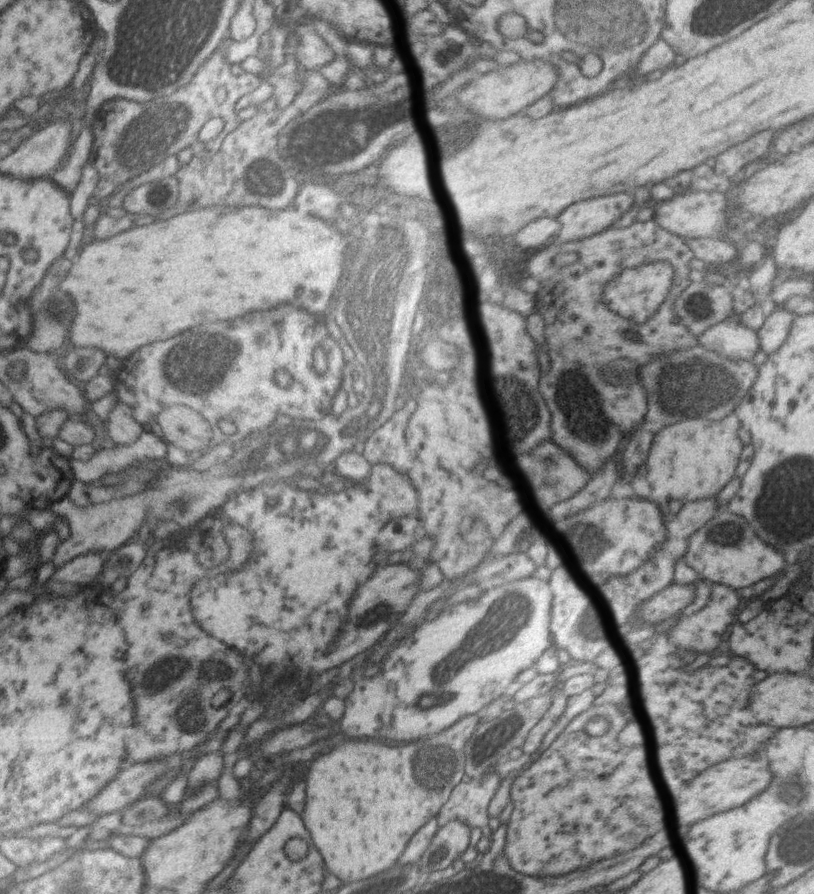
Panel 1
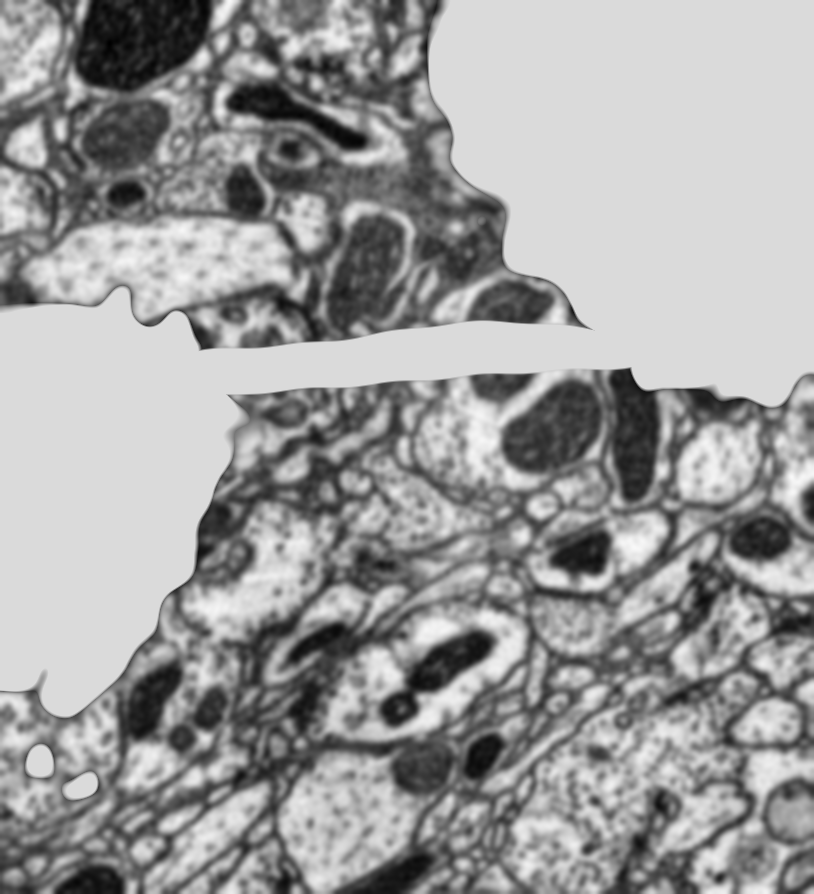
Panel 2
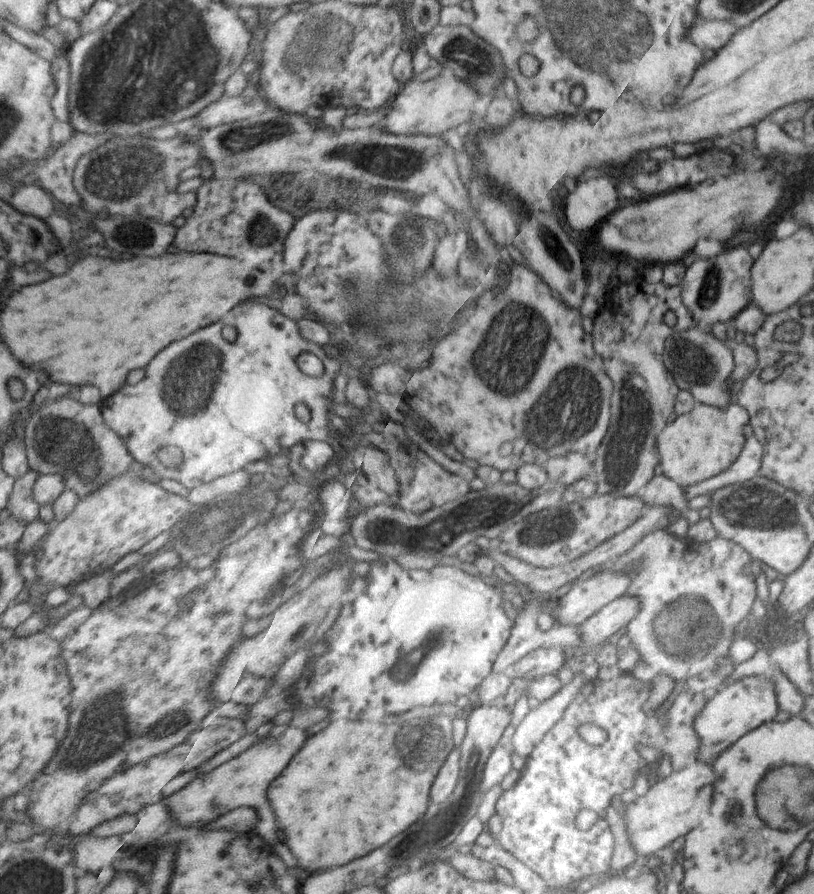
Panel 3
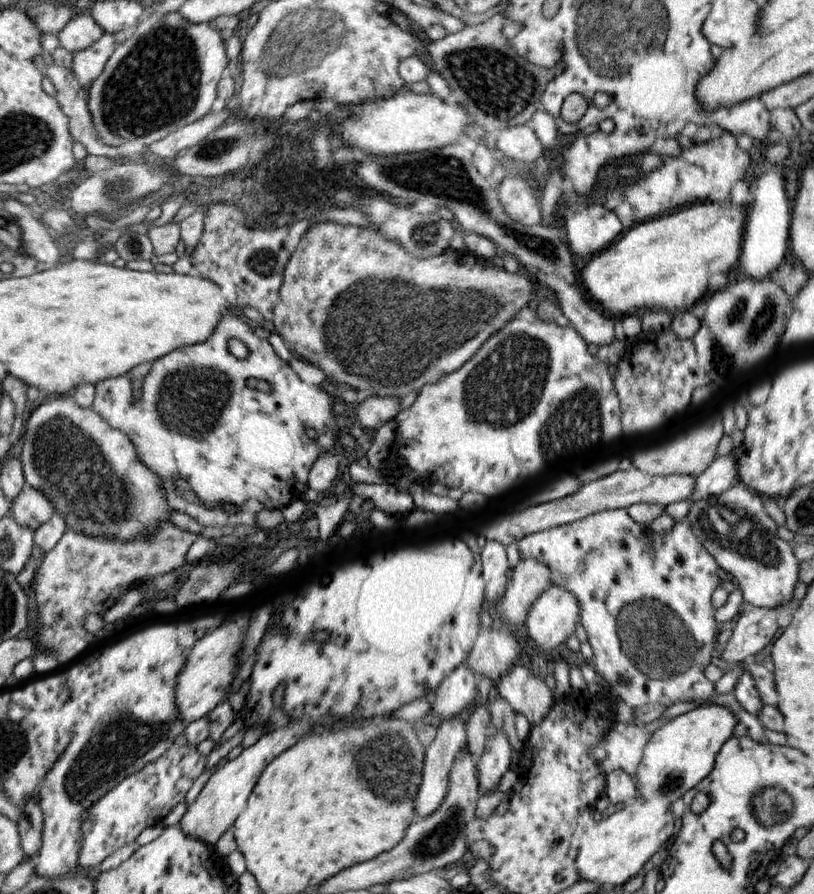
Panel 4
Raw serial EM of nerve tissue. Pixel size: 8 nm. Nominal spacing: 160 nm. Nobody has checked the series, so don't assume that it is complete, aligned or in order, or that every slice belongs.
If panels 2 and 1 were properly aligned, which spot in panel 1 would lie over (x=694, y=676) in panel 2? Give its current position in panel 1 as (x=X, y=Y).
(x=671, y=670)

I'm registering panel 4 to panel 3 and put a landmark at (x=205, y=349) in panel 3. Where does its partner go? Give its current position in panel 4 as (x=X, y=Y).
(x=205, y=369)

